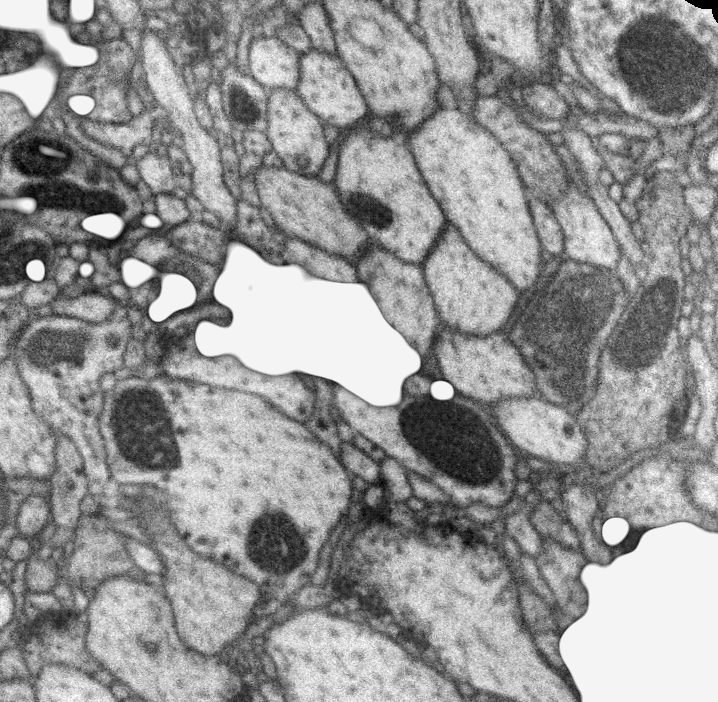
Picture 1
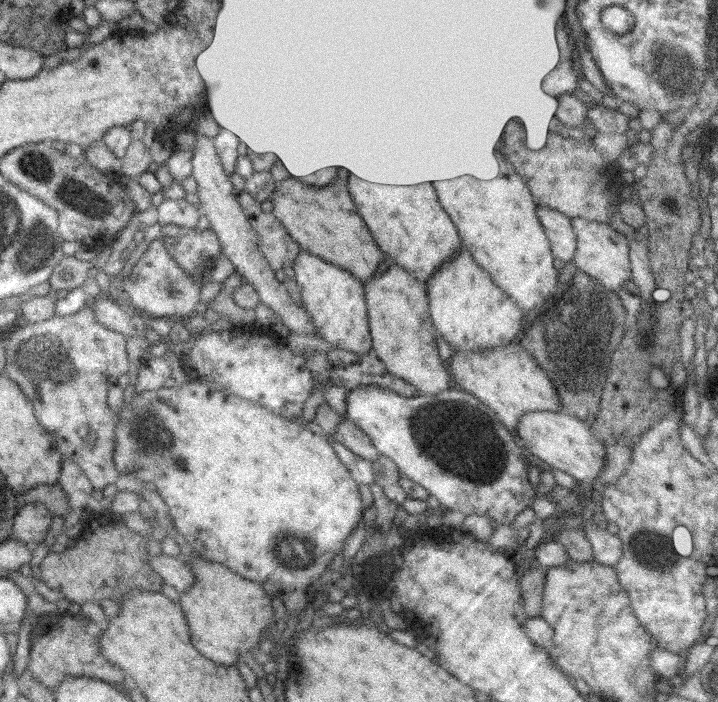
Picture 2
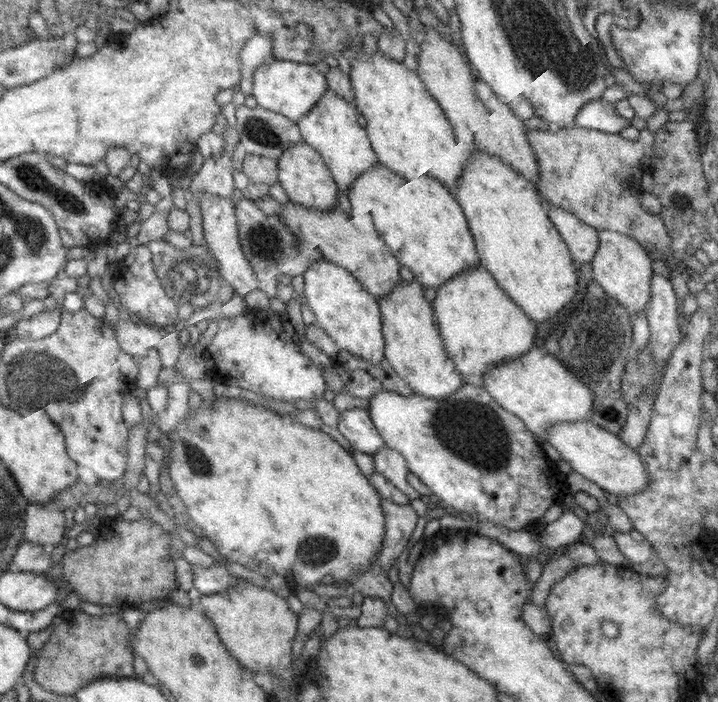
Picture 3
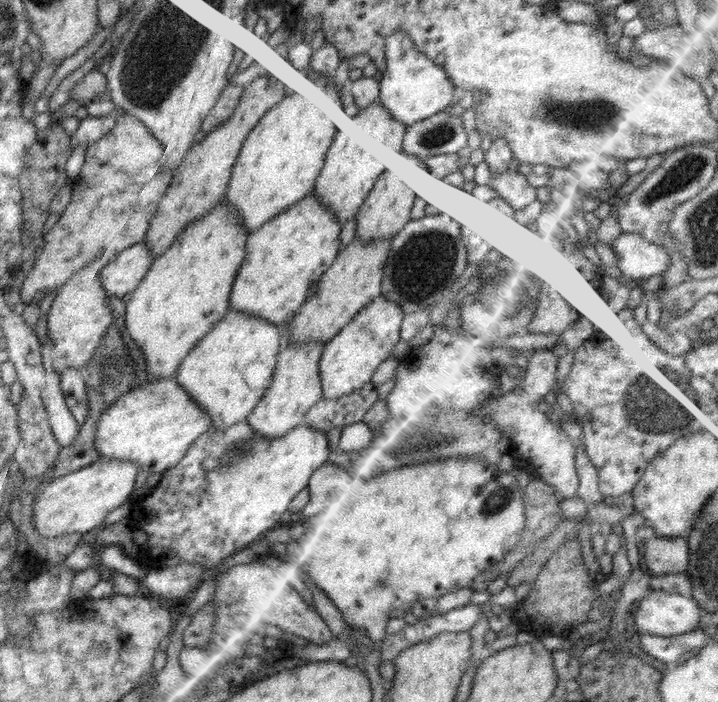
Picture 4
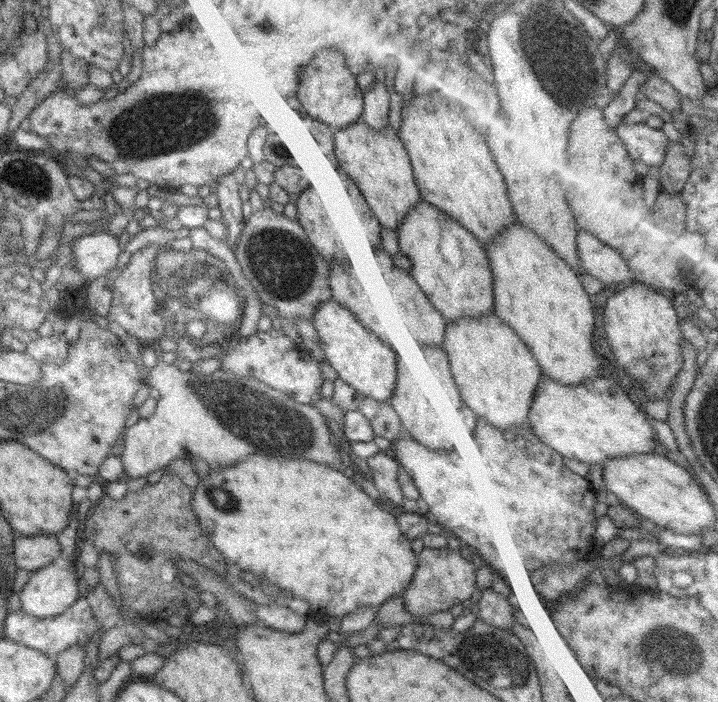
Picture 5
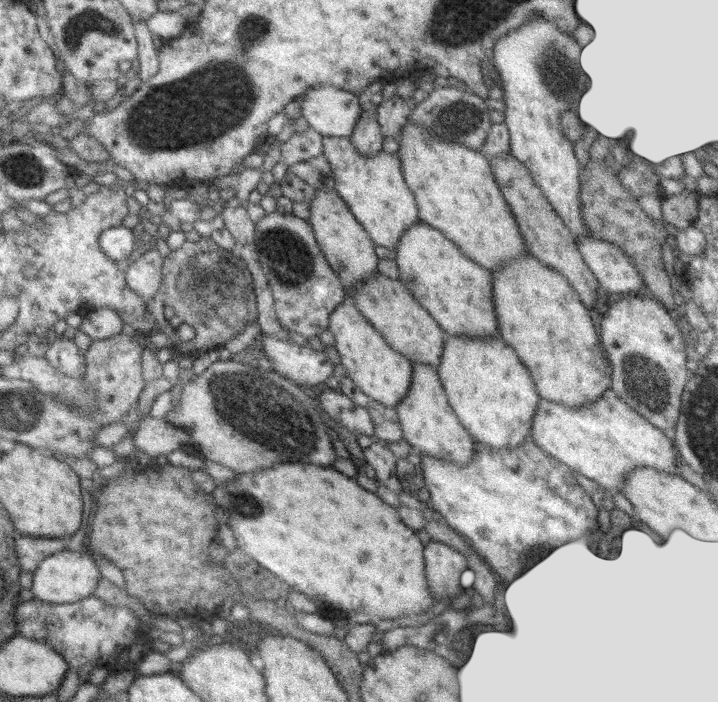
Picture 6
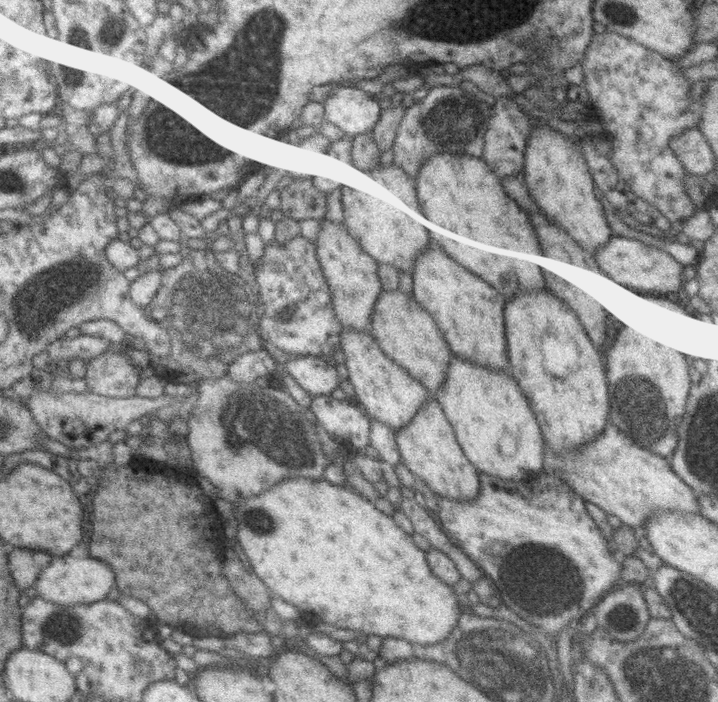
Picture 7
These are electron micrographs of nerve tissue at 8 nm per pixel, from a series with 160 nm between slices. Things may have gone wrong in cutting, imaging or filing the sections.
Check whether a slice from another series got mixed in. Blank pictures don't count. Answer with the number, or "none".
none

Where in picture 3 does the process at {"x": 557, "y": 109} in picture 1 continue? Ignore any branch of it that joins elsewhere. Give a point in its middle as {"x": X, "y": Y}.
{"x": 597, "y": 115}

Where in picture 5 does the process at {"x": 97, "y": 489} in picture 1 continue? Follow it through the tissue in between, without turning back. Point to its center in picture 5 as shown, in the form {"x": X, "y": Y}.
{"x": 74, "y": 418}

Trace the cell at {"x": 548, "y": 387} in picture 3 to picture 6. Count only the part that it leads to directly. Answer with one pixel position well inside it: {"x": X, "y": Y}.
{"x": 605, "y": 440}

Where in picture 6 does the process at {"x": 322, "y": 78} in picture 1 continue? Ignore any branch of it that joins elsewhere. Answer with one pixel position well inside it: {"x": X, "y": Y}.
{"x": 373, "y": 188}

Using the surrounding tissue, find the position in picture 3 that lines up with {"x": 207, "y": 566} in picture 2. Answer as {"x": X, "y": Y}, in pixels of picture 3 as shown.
{"x": 215, "y": 561}

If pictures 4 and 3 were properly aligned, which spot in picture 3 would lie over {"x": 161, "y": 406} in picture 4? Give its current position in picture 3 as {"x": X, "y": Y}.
{"x": 550, "y": 382}

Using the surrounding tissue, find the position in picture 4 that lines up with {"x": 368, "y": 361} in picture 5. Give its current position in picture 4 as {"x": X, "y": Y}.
{"x": 336, "y": 370}

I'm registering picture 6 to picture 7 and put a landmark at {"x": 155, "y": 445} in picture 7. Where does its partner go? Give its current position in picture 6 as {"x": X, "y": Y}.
{"x": 159, "y": 436}

